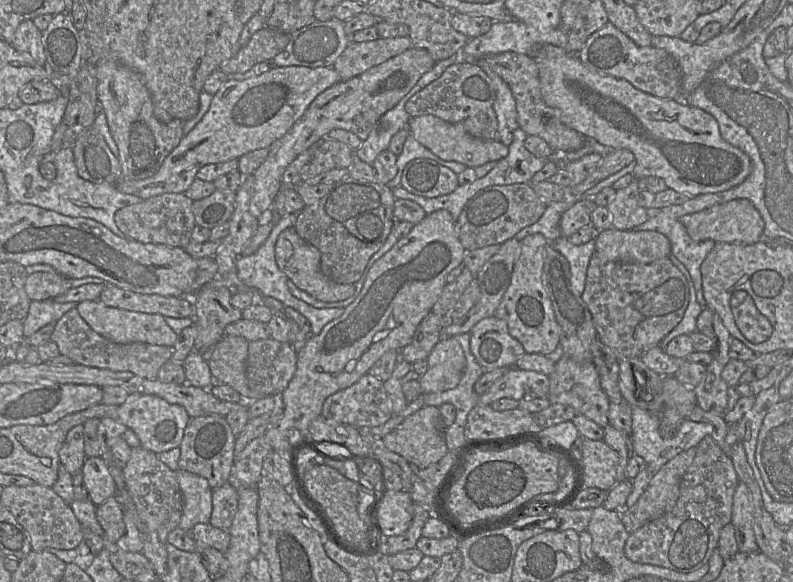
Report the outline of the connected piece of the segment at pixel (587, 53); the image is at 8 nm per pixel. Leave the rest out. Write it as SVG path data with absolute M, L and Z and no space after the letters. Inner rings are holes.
M610 22L588 38L578 57L589 69L624 79L645 93L662 99L681 99L682 73L676 59L664 49L636 45Z

